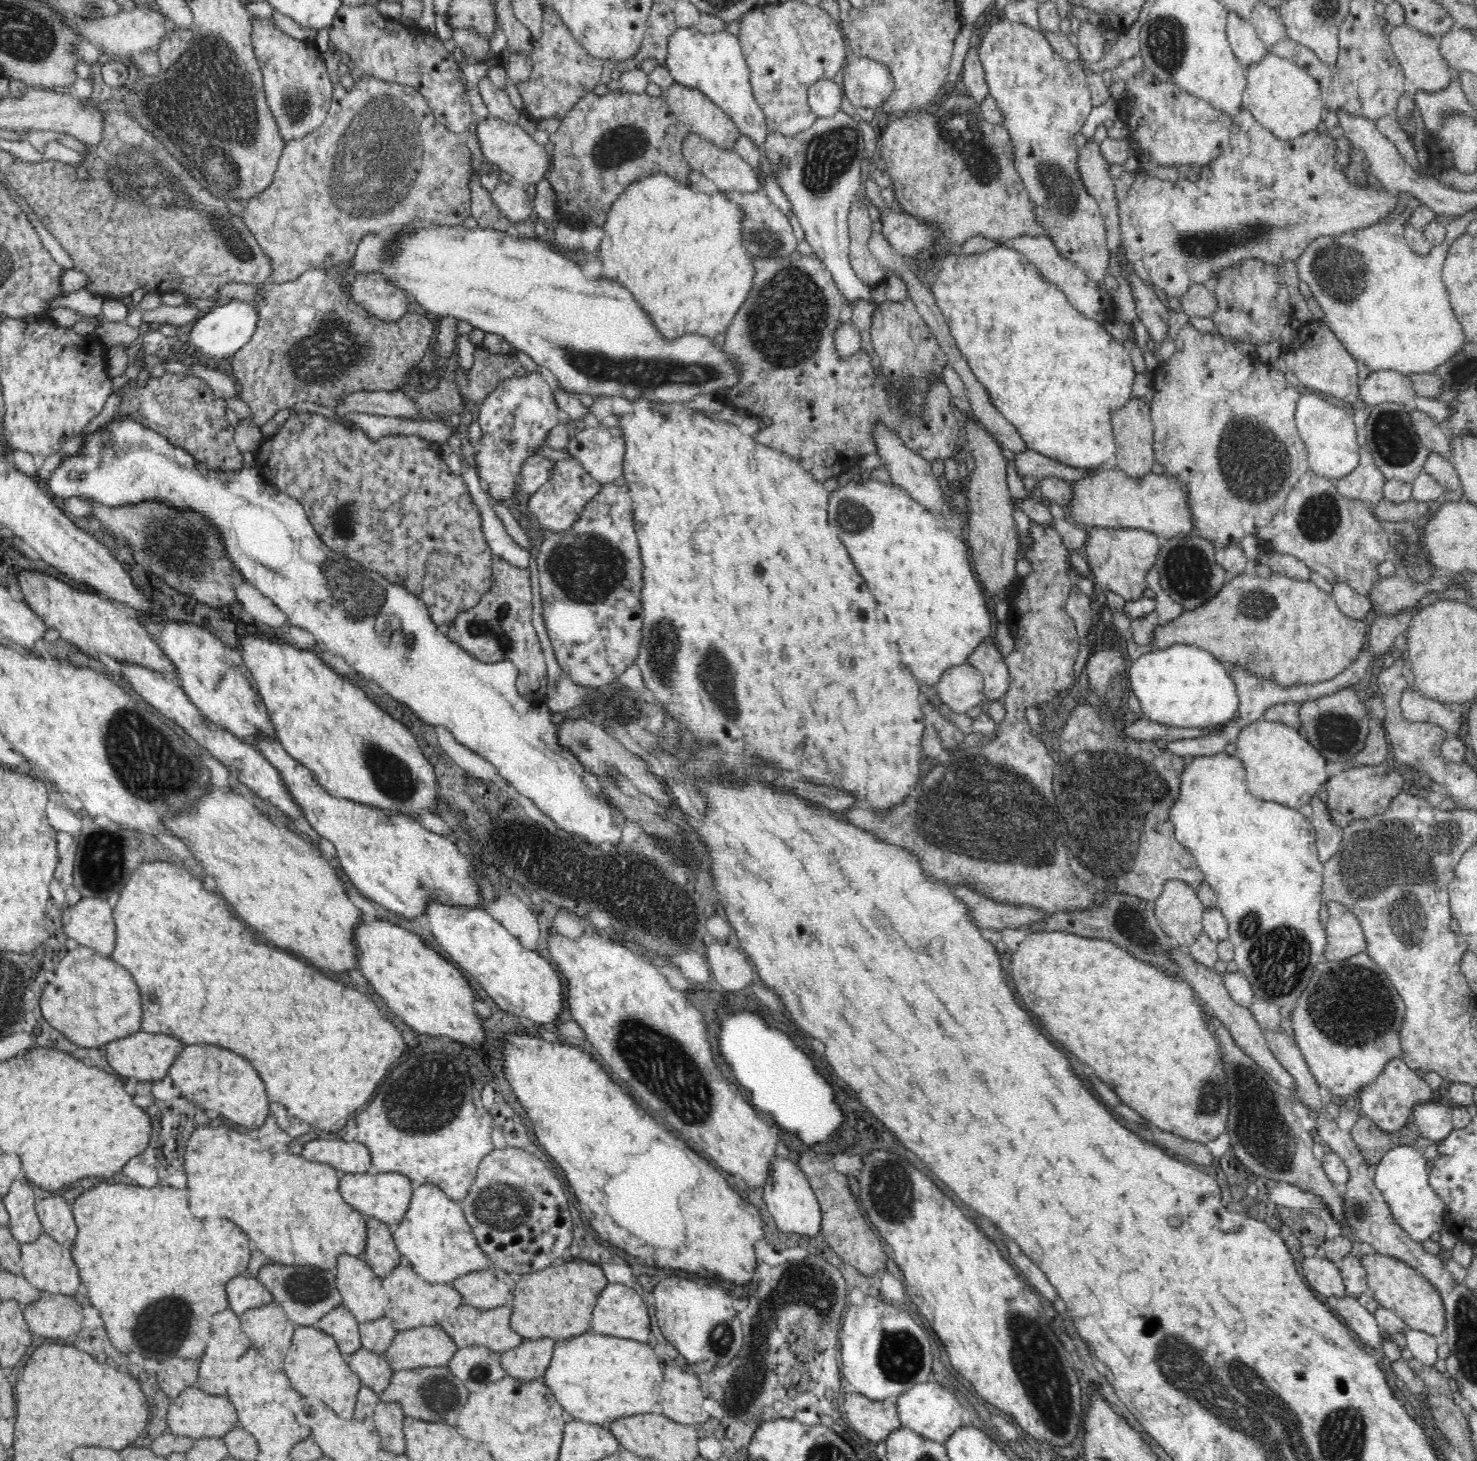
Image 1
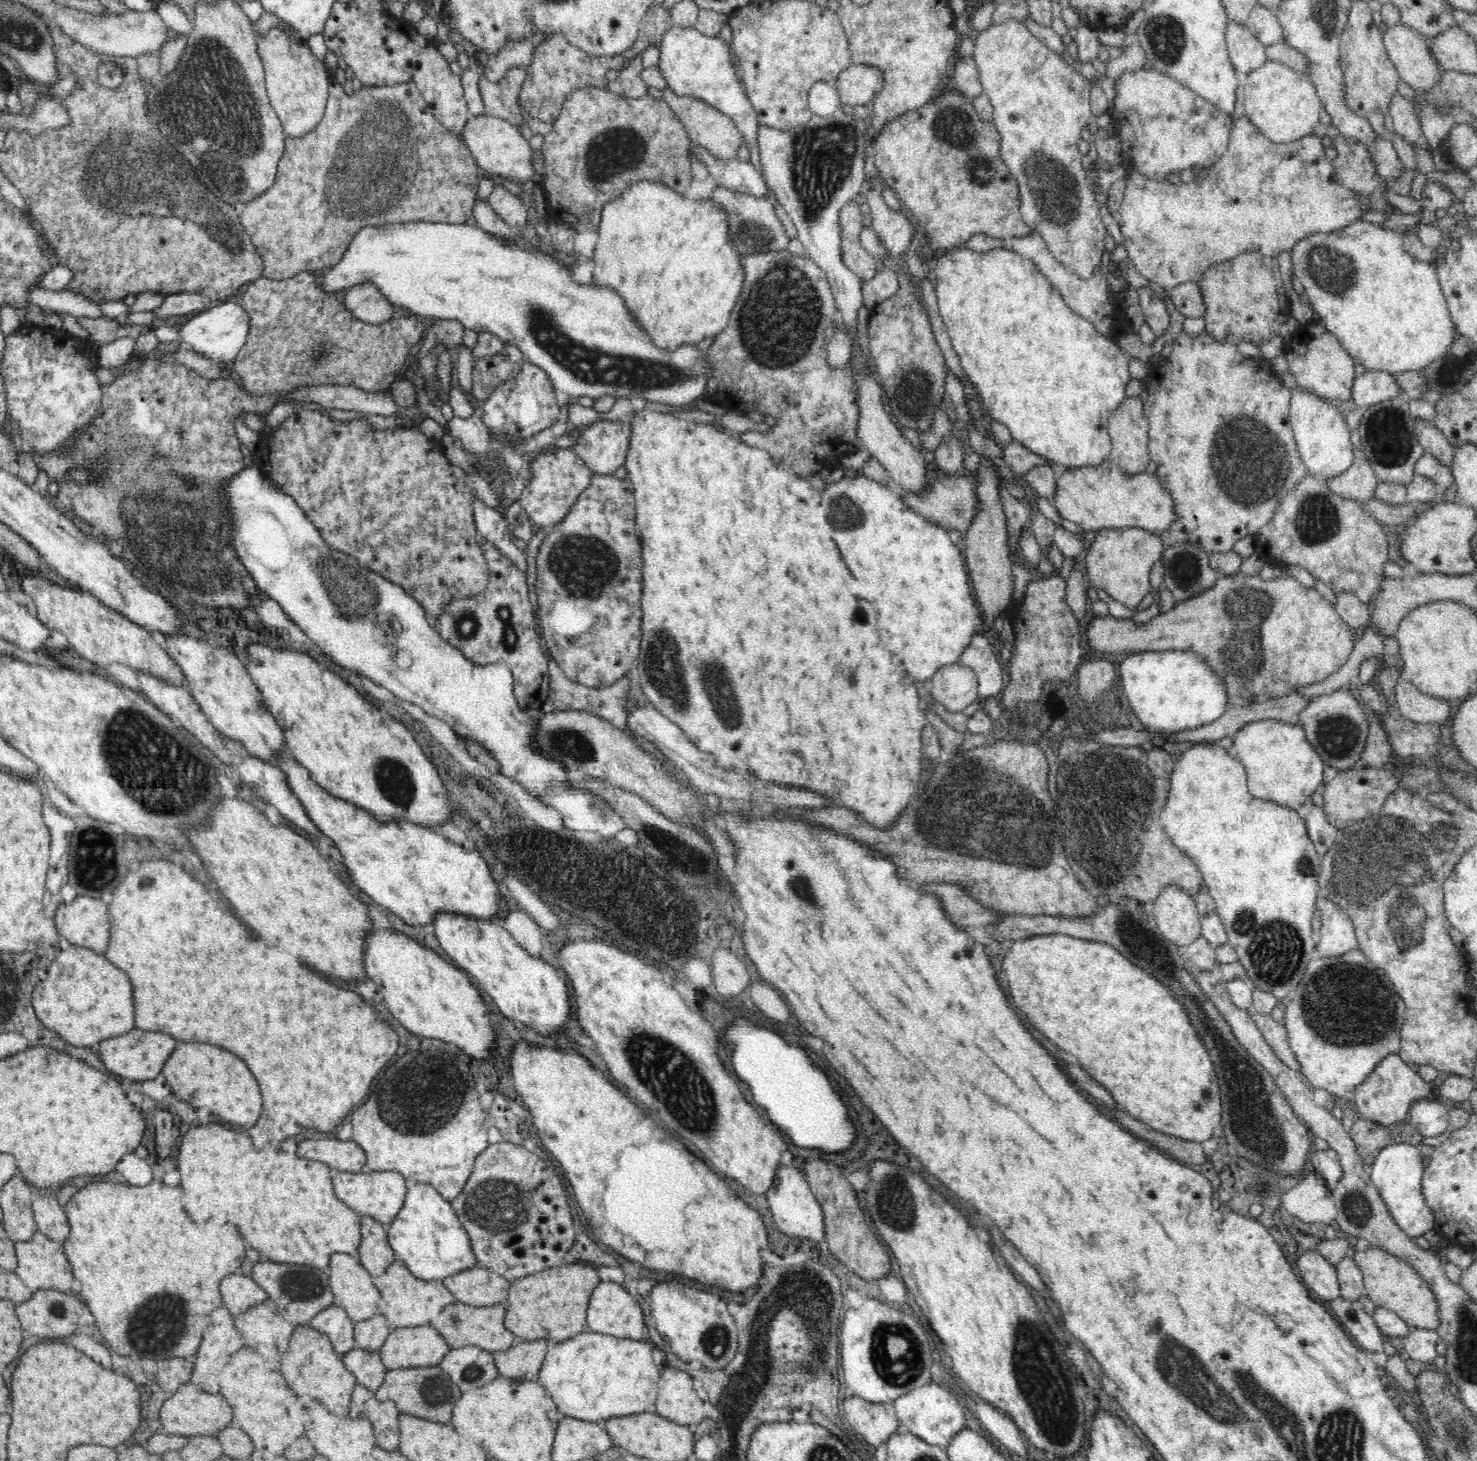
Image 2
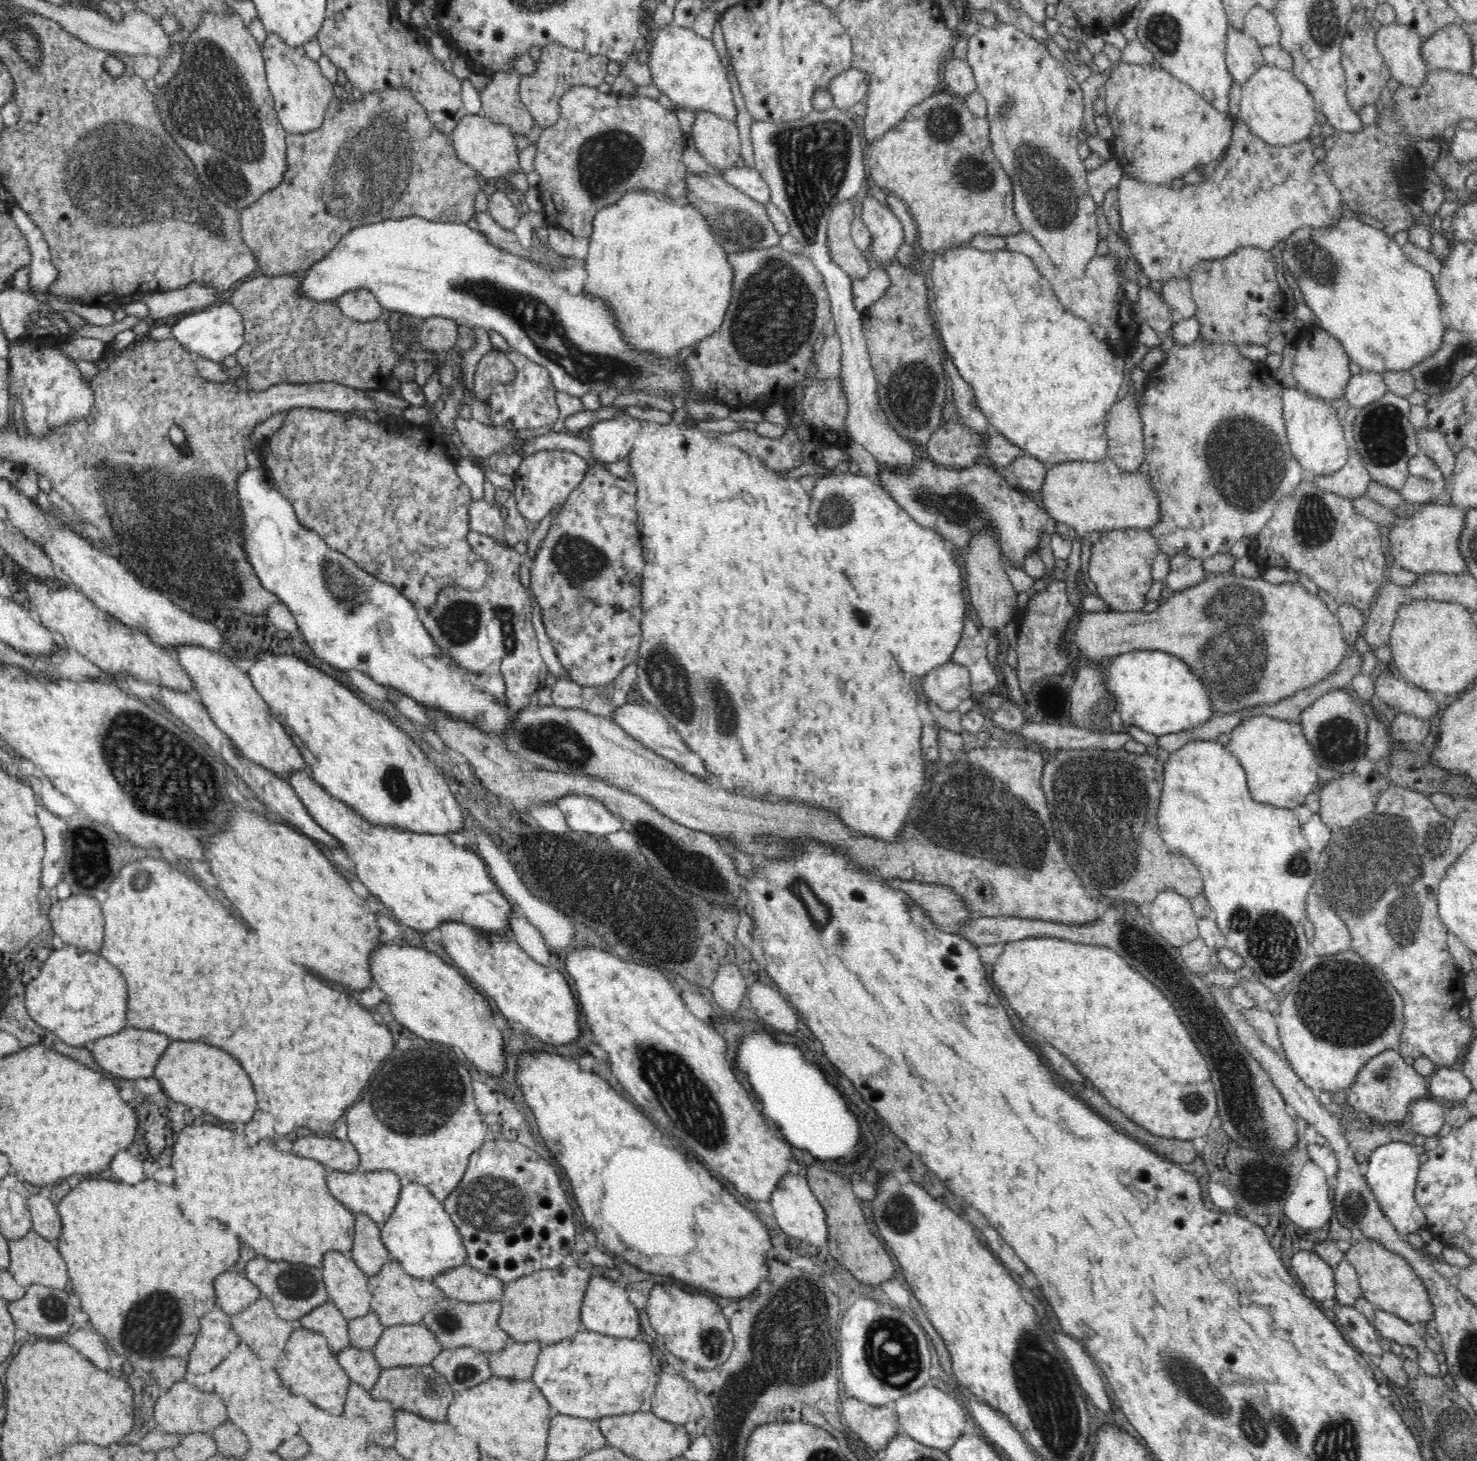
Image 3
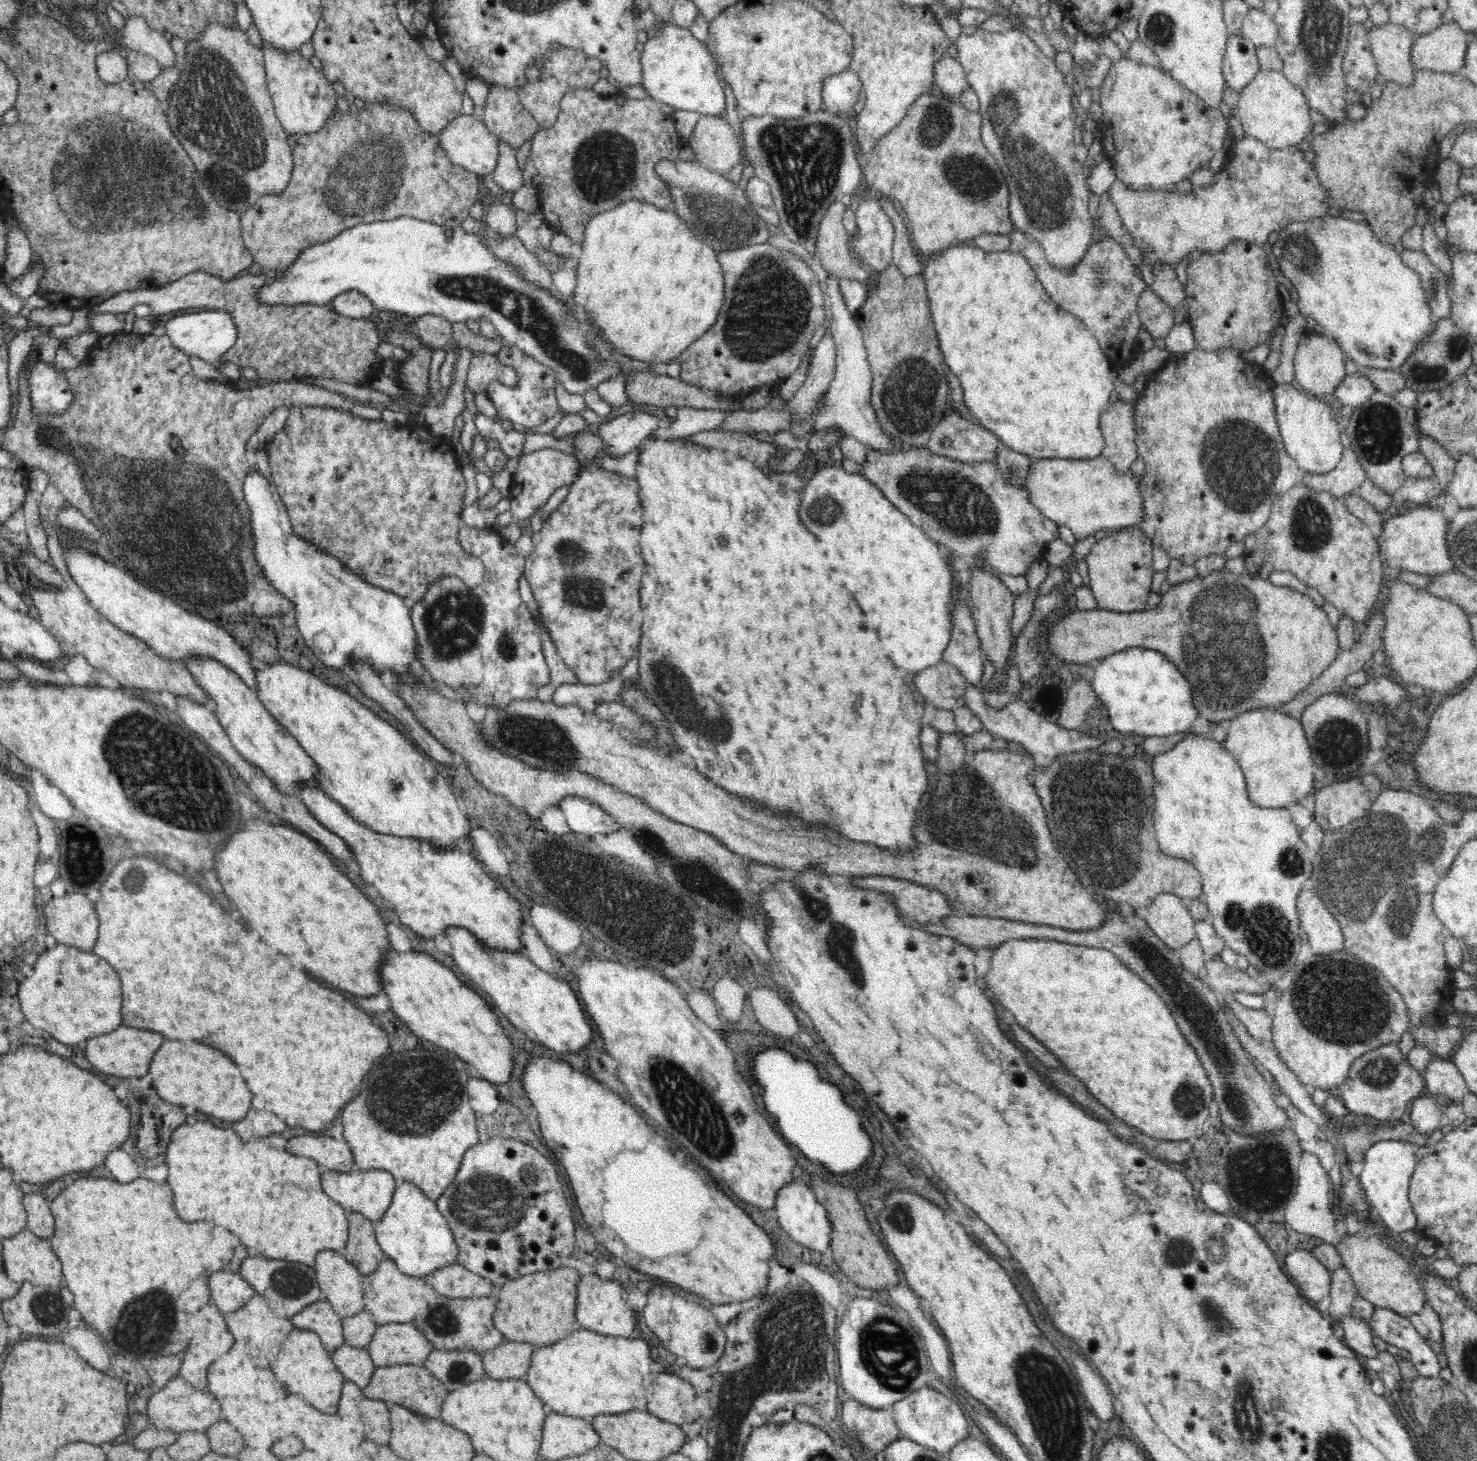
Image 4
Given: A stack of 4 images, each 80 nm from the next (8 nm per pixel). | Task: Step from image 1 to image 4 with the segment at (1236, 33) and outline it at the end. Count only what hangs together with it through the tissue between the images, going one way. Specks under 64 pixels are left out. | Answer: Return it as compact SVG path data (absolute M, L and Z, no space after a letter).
M1229 35L1222 64L1226 88L1240 92L1261 69L1256 48L1242 35Z

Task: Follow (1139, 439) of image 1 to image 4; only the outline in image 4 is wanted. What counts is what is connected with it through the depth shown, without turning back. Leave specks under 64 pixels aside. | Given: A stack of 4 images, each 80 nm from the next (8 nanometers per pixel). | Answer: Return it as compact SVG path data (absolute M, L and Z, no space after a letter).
M1116 401L1110 403L1100 417L1100 430L1104 437L1103 455L1120 472L1130 471L1132 462L1139 455L1134 414L1134 404Z

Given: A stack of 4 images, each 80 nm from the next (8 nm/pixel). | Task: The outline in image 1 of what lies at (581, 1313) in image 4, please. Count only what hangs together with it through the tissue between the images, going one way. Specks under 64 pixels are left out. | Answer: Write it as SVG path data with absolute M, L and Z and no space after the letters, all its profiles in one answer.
M608 1284L608 1288L604 1288L598 1294L594 1310L592 1310L590 1331L636 1342L653 1342L650 1332L650 1316L644 1300L632 1288L622 1286L622 1284Z

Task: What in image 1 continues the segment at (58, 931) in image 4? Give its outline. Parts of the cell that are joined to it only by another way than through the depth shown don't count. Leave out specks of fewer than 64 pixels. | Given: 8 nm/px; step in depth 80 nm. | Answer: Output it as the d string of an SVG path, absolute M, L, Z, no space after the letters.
M82 898L73 907L63 908L61 922L68 938L110 957L116 946L116 923L106 900Z

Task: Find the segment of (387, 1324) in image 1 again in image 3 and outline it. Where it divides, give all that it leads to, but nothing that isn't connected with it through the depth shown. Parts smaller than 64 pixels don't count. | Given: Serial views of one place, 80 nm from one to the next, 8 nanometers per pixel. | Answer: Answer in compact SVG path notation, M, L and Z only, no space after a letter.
M374 1311L366 1313L364 1316L347 1320L348 1337L352 1347L371 1350L380 1340L385 1326L380 1323L378 1315Z

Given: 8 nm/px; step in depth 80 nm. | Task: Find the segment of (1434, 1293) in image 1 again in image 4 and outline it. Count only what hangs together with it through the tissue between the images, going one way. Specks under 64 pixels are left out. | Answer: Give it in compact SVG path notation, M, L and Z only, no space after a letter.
M1352 1235L1343 1241L1338 1239L1335 1246L1342 1264L1354 1279L1360 1297L1365 1298L1375 1307L1392 1310L1406 1317L1422 1312L1424 1302L1427 1301L1425 1289L1420 1287L1406 1259L1389 1247L1381 1236Z

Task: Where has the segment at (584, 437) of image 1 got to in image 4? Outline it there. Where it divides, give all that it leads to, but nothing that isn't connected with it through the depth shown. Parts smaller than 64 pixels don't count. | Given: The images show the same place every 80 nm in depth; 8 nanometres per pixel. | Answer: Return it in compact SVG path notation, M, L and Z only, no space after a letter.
M632 410L595 426L593 431L602 439L605 452L618 458L638 448L656 430L658 418L644 411Z

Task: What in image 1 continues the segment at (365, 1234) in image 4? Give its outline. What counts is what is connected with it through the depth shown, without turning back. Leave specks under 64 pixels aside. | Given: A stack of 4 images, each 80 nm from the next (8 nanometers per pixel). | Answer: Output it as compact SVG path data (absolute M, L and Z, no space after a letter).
M367 1218L366 1248L360 1257L381 1278L392 1272L402 1257L394 1244L392 1228L378 1218Z

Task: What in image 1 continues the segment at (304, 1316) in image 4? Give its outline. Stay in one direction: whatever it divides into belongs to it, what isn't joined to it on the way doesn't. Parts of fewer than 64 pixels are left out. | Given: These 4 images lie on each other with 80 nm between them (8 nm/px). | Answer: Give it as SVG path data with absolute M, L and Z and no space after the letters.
M344 1306L334 1307L328 1314L324 1314L315 1326L334 1337L338 1348L345 1356L363 1348L360 1341L360 1329L358 1329L359 1322Z

